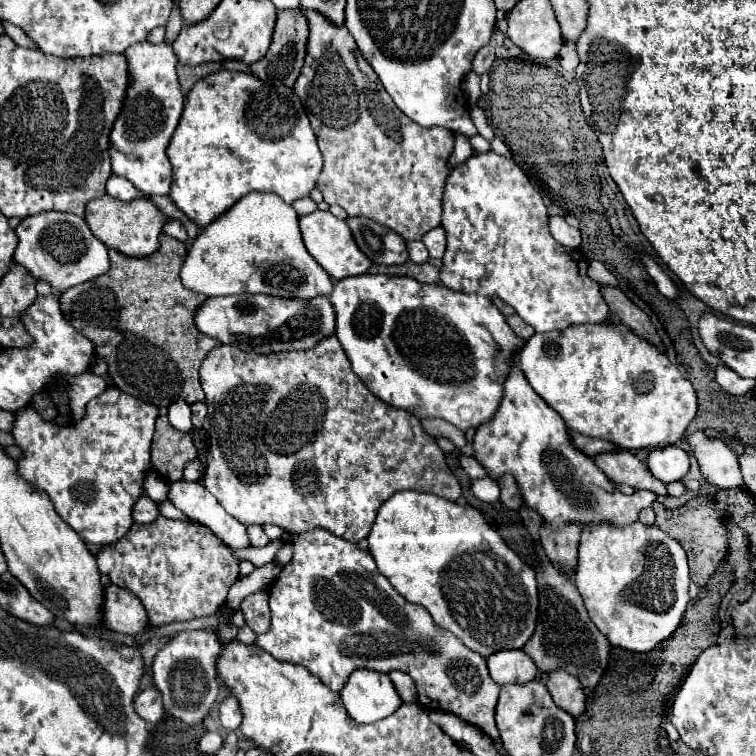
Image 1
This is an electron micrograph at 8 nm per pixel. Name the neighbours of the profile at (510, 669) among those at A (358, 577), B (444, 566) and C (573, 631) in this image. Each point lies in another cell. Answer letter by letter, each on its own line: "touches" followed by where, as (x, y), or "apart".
A: touches (489, 673)
B: touches (502, 650)
C: touches (532, 660)

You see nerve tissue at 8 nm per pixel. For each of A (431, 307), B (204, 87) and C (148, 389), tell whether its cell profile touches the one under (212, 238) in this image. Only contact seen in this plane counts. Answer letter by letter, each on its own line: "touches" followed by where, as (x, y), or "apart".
A: touches (332, 287)
B: touches (242, 197)
C: touches (182, 281)

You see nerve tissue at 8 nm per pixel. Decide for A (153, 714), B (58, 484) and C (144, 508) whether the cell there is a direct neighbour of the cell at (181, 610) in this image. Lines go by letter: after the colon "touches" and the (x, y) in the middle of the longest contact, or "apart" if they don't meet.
A: apart
B: touches (119, 538)
C: touches (149, 522)

